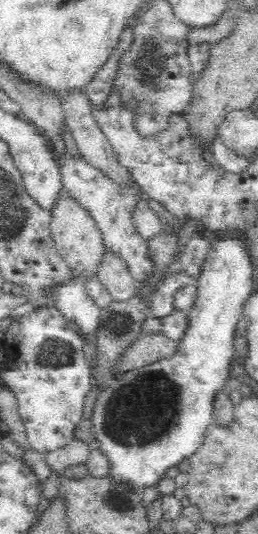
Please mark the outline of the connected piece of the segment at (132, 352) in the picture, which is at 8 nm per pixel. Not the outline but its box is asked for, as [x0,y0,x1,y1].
[108,335,179,381]

